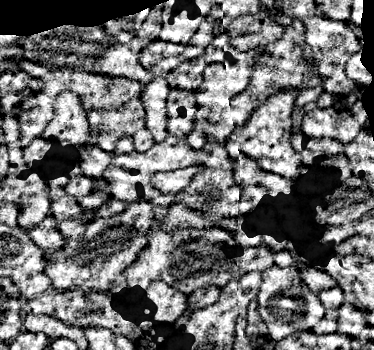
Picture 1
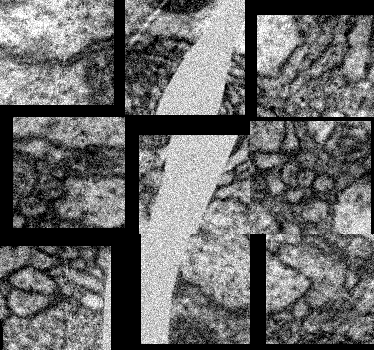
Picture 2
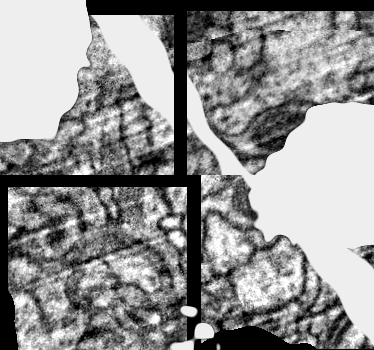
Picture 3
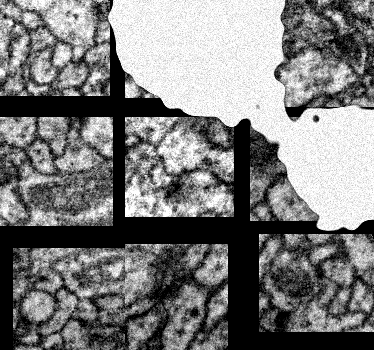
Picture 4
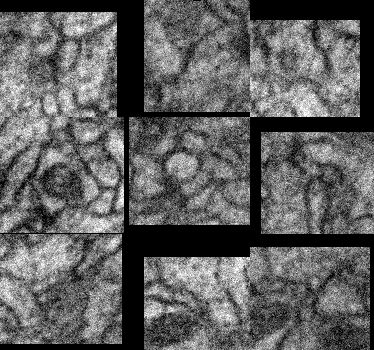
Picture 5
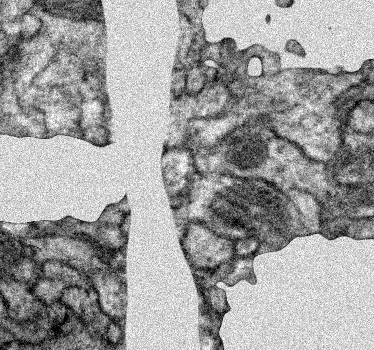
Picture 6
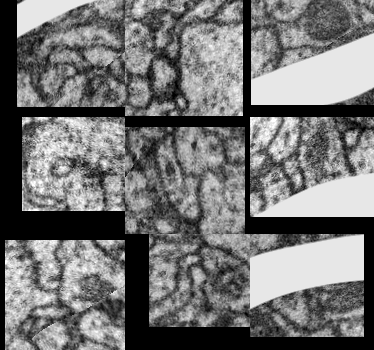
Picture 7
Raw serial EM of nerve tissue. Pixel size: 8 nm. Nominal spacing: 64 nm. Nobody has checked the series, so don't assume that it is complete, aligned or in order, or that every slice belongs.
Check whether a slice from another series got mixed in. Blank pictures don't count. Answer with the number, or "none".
2

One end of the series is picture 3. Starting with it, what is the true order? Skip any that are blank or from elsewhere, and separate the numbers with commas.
3, 7, 6, 1, 5, 4

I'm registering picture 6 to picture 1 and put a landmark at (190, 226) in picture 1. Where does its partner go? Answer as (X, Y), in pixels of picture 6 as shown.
(231, 174)

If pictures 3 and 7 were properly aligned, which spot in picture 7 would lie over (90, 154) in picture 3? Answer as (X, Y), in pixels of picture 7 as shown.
(299, 125)

